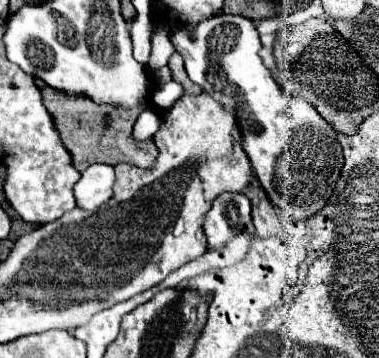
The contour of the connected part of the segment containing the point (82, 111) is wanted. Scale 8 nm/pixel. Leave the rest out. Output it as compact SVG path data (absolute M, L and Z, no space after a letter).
M36 78L34 82L42 90L44 106L48 108L48 114L52 114L52 120L54 120L54 126L60 134L60 140L62 140L64 148L70 152L72 166L78 172L86 170L90 164L96 164L96 162L110 164L110 166L116 166L120 162L128 162L128 164L134 164L138 168L154 166L154 160L158 158L158 150L156 150L154 142L152 140L136 142L132 138L132 126L134 126L138 114L144 108L150 108L148 102L134 108L134 110L118 112L116 108L94 104L86 96L66 96L58 90L52 90L40 78Z

